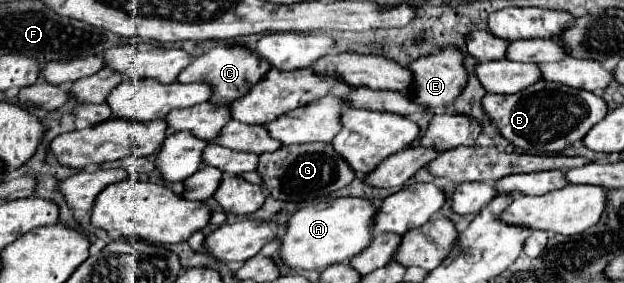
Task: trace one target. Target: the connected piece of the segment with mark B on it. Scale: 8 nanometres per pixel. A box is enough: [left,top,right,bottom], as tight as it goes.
[481,81,607,155]

